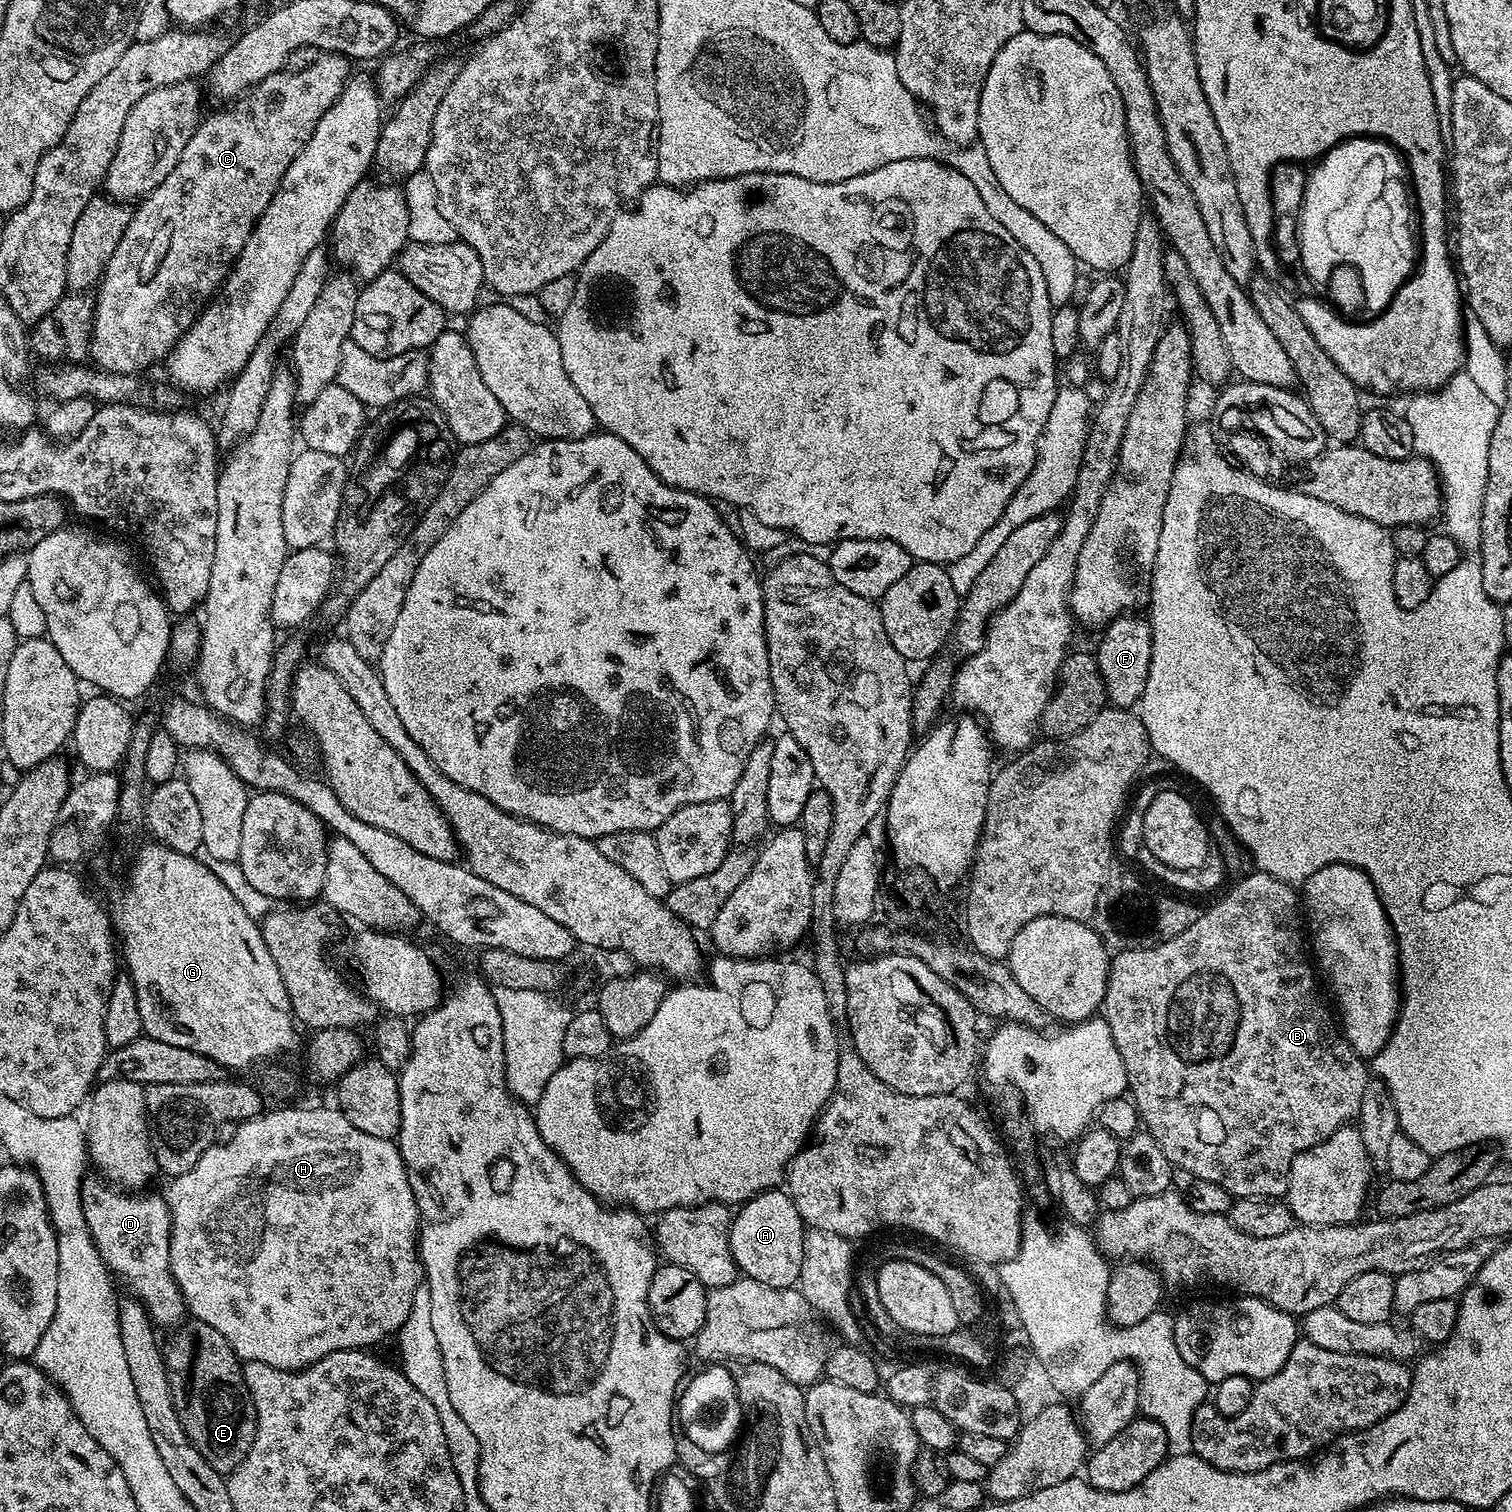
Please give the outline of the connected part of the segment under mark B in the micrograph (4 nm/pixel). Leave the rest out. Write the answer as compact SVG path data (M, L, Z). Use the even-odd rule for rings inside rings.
M1256 870L1253 873L1253 876L1248 876L1245 880L1238 881L1217 904L1212 904L1209 908L1205 907L1201 911L1199 918L1194 922L1194 926L1182 930L1182 934L1178 934L1169 940L1161 940L1155 948L1125 948L1117 951L1111 957L1108 965L1108 985L1106 986L1106 998L1102 1005L1102 1019L1110 1026L1110 1034L1114 1034L1114 1046L1118 1046L1118 1054L1122 1054L1122 1062L1126 1066L1126 1074L1128 1075L1127 1091L1130 1093L1132 1103L1136 1105L1136 1112L1140 1116L1141 1125L1154 1138L1154 1142L1158 1142L1158 1146L1162 1146L1162 1150L1166 1154L1166 1158L1172 1163L1173 1169L1181 1168L1190 1174L1198 1174L1198 1178L1206 1178L1206 1182L1214 1182L1218 1186L1225 1188L1233 1198L1244 1197L1252 1200L1263 1200L1265 1198L1280 1198L1287 1193L1290 1166L1298 1154L1318 1146L1323 1140L1330 1138L1330 1134L1334 1134L1338 1129L1357 1119L1359 1106L1362 1105L1362 1096L1366 1093L1370 1079L1370 1068L1366 1063L1365 1057L1357 1054L1348 1045L1347 1038L1345 1038L1343 1031L1341 1031L1337 1021L1334 1019L1333 1009L1331 1007L1328 1009L1324 1005L1324 1000L1320 997L1319 990L1316 989L1318 972L1314 967L1309 945L1306 943L1306 928L1302 923L1302 904L1298 899L1297 889L1293 885L1282 882L1265 872Z

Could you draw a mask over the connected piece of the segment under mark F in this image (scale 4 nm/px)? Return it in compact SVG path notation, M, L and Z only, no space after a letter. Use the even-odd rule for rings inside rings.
M1125 614L1112 620L1103 629L1104 637L1094 648L1100 677L1108 695L1108 704L1131 709L1139 705L1140 695L1146 690L1146 678L1150 674L1152 657L1152 625L1140 614Z

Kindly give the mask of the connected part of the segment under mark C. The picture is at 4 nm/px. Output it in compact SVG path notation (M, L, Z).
M321 54L313 64L306 66L306 70L301 72L281 70L270 74L270 78L262 78L262 82L258 82L248 89L240 99L231 101L225 107L228 108L225 112L216 112L213 116L205 115L201 119L196 133L192 135L190 142L186 142L186 150L182 150L182 158L178 162L178 166L174 166L174 170L170 170L170 174L166 174L166 178L162 178L158 187L139 201L140 209L137 207L133 211L130 226L126 226L126 234L122 234L122 242L118 242L118 250L114 250L114 258L110 258L98 285L100 293L96 292L94 296L96 313L92 323L92 341L88 347L91 363L97 369L121 374L140 374L143 368L148 368L151 364L158 363L159 360L161 363L171 352L172 347L183 338L184 333L196 321L196 317L203 312L205 304L212 299L214 293L224 283L224 279L232 270L232 265L242 254L254 226L260 221L260 216L266 210L266 206L270 206L286 170L290 170L290 162L294 162L294 158L300 153L302 146L306 146L306 142L310 142L322 114L326 114L326 110L330 110L330 106L334 106L334 102L342 94L342 90L348 85L350 79L348 67L350 67L350 61L347 56Z

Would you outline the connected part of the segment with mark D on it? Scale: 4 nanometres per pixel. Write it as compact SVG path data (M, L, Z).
M85 1175L80 1193L82 1214L86 1214L86 1226L94 1238L98 1254L109 1273L119 1283L121 1280L132 1291L129 1293L147 1310L157 1329L175 1329L175 1324L185 1319L186 1305L170 1270L172 1215L167 1199L163 1195L125 1194L107 1179L92 1175Z

